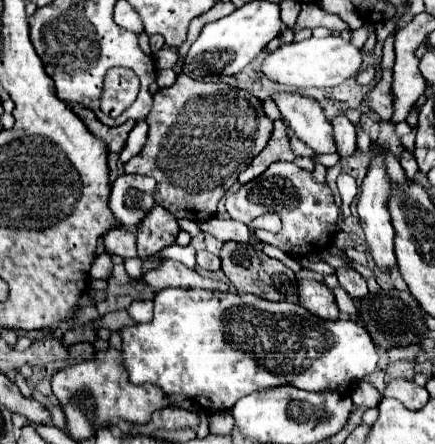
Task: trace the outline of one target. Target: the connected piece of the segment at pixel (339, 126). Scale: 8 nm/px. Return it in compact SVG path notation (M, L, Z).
M341 115L335 117L333 121L333 129L335 129L335 143L337 143L337 153L341 159L347 159L349 155L355 153L355 127L351 125L351 121Z

